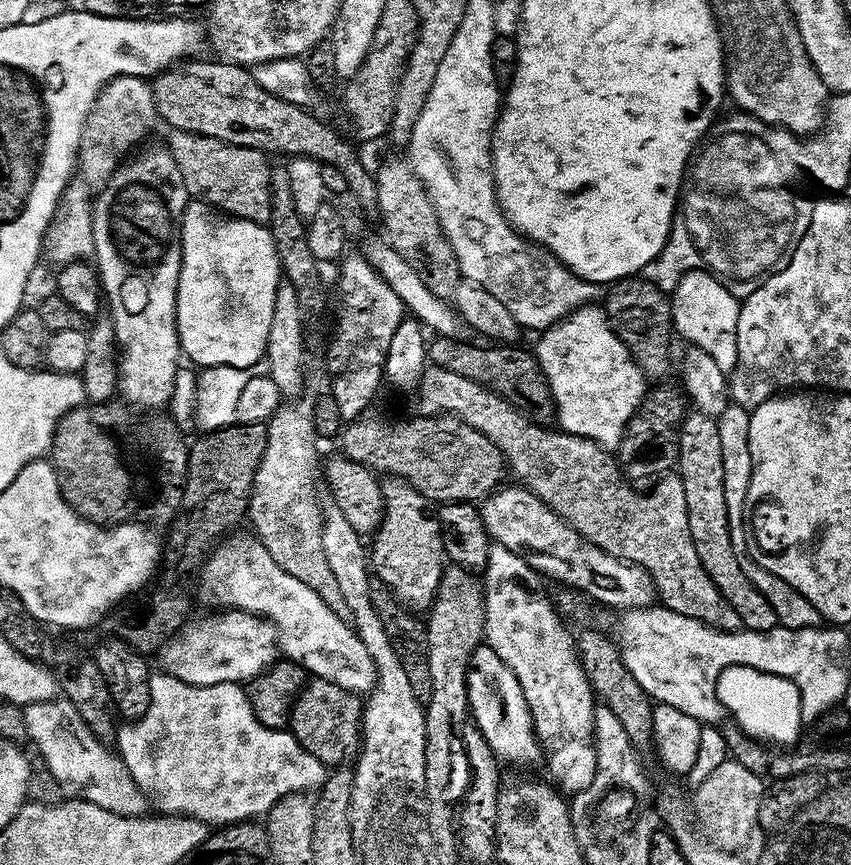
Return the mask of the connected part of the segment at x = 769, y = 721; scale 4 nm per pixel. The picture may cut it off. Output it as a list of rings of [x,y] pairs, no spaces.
[[[732,665],[724,668],[716,682],[716,696],[735,725],[745,736],[766,744],[794,743],[804,719],[801,714],[801,692],[792,679],[764,672],[760,668]]]

